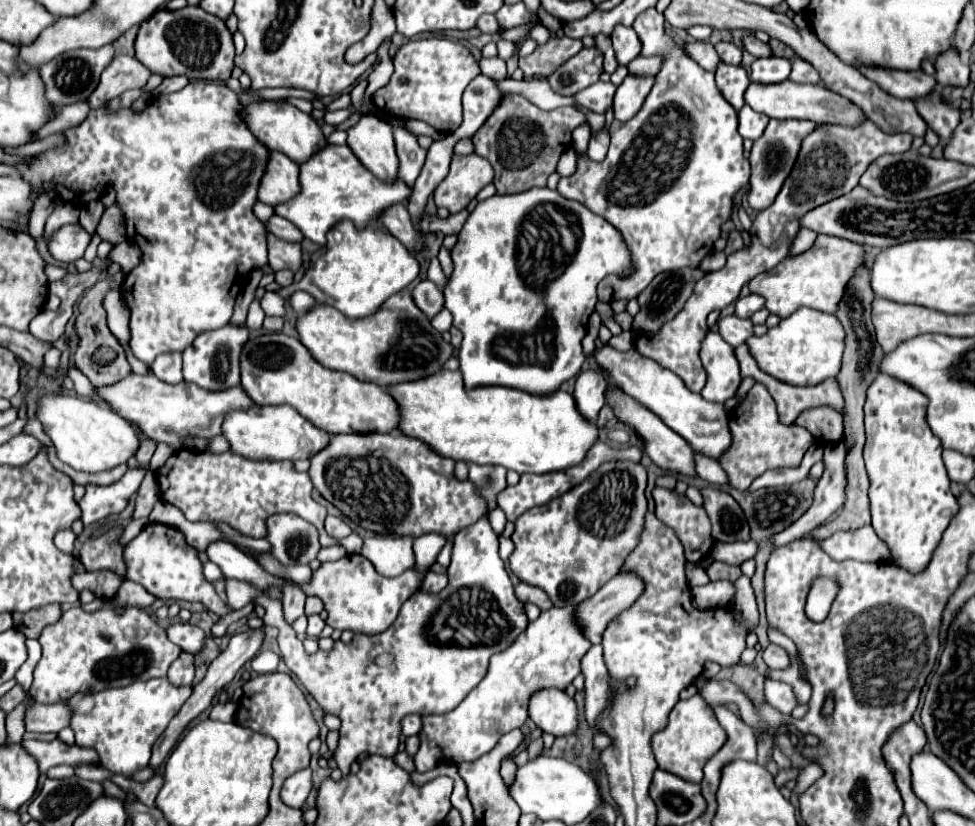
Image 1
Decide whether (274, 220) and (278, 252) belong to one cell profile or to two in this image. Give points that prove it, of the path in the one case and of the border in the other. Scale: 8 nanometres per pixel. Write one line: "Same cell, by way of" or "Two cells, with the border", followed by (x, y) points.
Two cells, with the border (266, 232), (271, 232), (273, 233), (273, 235), (276, 235), (281, 239), (285, 239), (285, 241), (300, 243)

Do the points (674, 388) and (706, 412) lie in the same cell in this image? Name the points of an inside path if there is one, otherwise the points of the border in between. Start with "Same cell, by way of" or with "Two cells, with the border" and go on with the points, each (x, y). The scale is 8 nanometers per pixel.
Same cell, by way of (689, 401)

